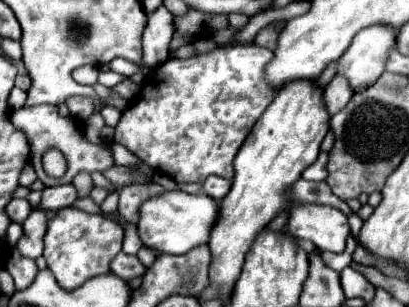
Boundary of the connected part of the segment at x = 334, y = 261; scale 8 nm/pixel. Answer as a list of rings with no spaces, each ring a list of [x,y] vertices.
[[[349,235],[347,247],[345,247],[343,253],[331,253],[331,251],[325,251],[325,253],[321,253],[321,257],[323,257],[323,261],[325,261],[331,269],[343,271],[343,269],[351,263],[351,255],[353,255],[355,247],[357,247],[357,241],[353,239],[353,235]]]

